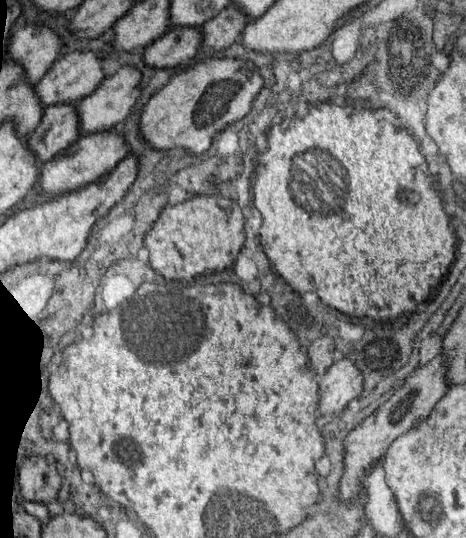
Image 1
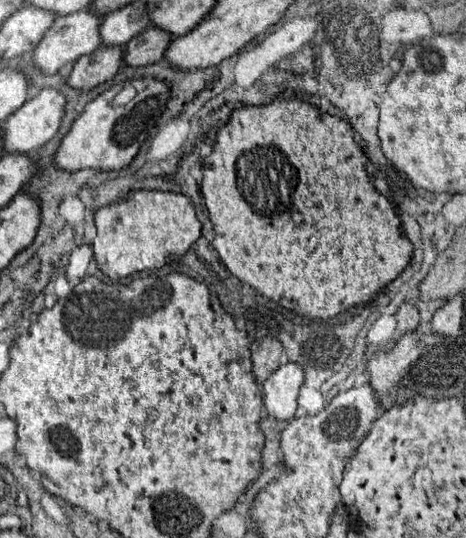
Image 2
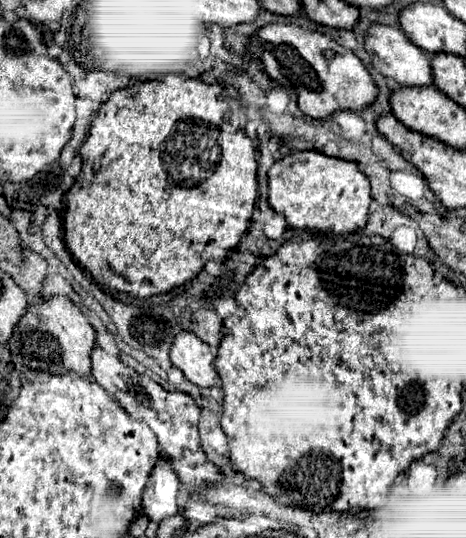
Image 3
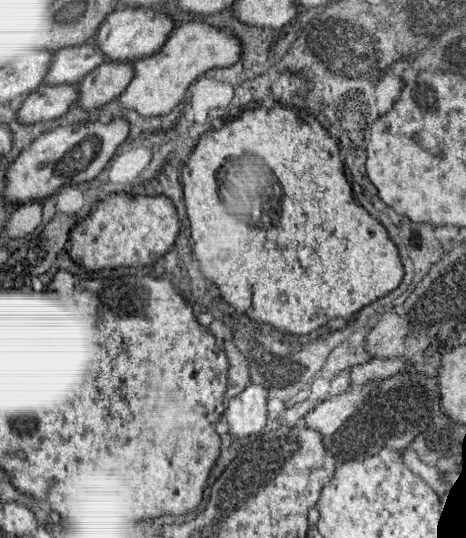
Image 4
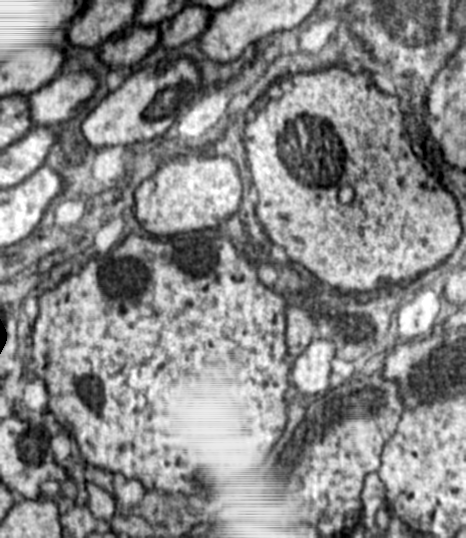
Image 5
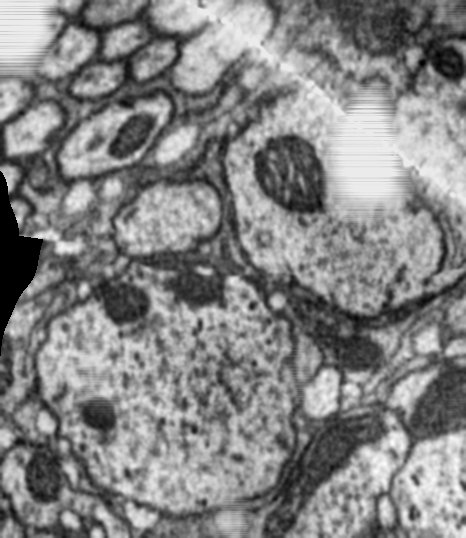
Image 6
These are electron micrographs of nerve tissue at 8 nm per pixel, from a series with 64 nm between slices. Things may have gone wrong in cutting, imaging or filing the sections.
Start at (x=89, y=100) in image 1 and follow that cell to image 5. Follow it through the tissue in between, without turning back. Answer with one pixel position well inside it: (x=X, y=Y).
(x=59, y=103)

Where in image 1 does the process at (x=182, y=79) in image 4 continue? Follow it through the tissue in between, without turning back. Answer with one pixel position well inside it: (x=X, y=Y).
(x=307, y=14)

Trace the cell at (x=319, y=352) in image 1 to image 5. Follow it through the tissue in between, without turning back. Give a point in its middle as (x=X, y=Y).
(x=300, y=329)

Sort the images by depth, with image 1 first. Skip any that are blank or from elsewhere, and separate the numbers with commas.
1, 3, 2, 5, 6, 4

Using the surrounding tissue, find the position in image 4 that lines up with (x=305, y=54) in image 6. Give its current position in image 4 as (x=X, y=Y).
(x=282, y=78)

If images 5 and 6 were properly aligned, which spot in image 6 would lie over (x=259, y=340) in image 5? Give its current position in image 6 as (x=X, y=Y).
(x=270, y=364)

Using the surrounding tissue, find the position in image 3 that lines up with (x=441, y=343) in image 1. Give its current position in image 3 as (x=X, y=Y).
(x=84, y=325)

